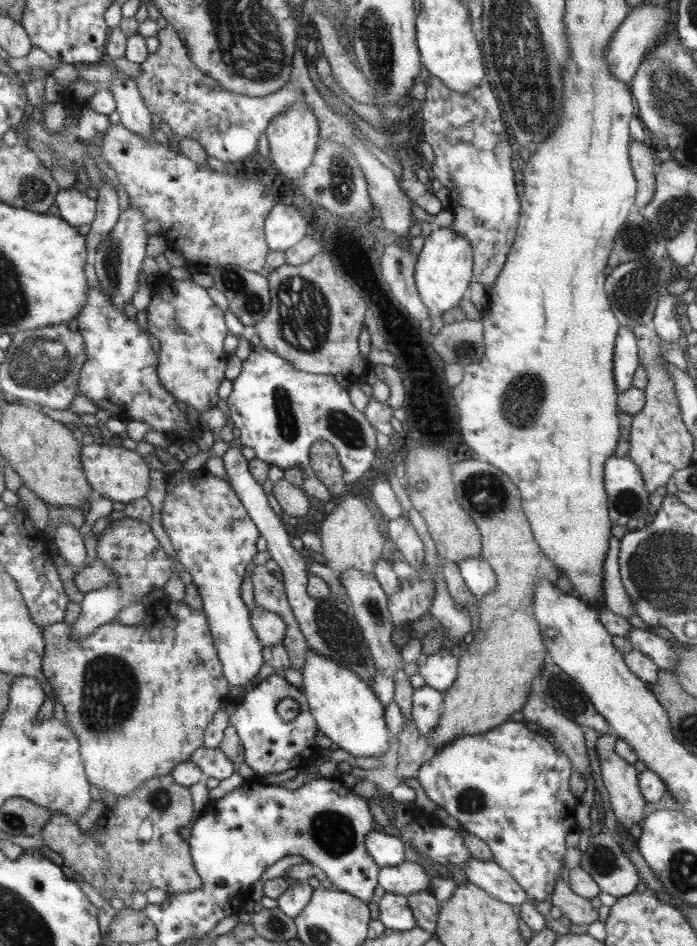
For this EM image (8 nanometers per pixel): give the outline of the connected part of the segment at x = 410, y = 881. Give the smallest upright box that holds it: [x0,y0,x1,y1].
[378,862,432,896]

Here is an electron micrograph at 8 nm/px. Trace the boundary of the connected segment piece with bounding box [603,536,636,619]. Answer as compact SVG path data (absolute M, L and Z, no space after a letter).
M610 540L610 556L606 556L606 584L603 585L606 606L617 616L628 618L636 615L634 605L626 593L620 576L618 556L620 540Z

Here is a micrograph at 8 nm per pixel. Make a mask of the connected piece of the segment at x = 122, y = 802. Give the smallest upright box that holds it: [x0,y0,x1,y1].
[42,774,202,898]

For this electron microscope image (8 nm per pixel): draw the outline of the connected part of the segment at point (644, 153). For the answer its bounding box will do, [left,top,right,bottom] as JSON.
[630,142,657,209]

